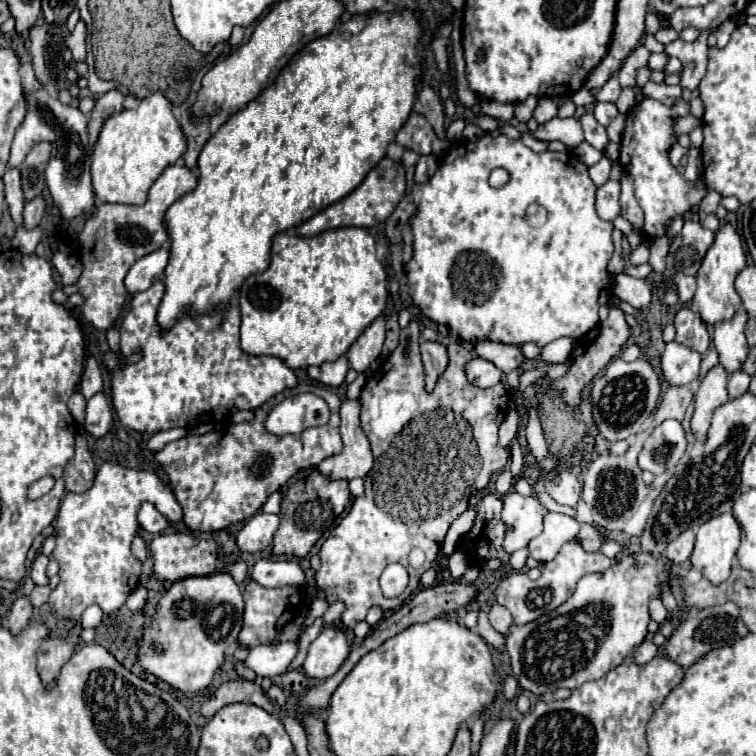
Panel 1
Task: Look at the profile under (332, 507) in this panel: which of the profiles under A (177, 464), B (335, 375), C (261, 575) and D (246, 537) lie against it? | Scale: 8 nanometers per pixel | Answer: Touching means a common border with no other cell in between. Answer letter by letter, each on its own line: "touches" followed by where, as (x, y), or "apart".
A: touches (296, 476)
B: apart
C: touches (287, 557)
D: touches (276, 530)

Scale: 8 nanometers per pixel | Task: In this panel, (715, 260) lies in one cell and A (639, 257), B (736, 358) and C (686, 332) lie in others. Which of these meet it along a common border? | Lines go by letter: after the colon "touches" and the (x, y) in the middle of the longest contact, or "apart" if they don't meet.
A: apart
B: touches (726, 319)
C: touches (701, 317)

